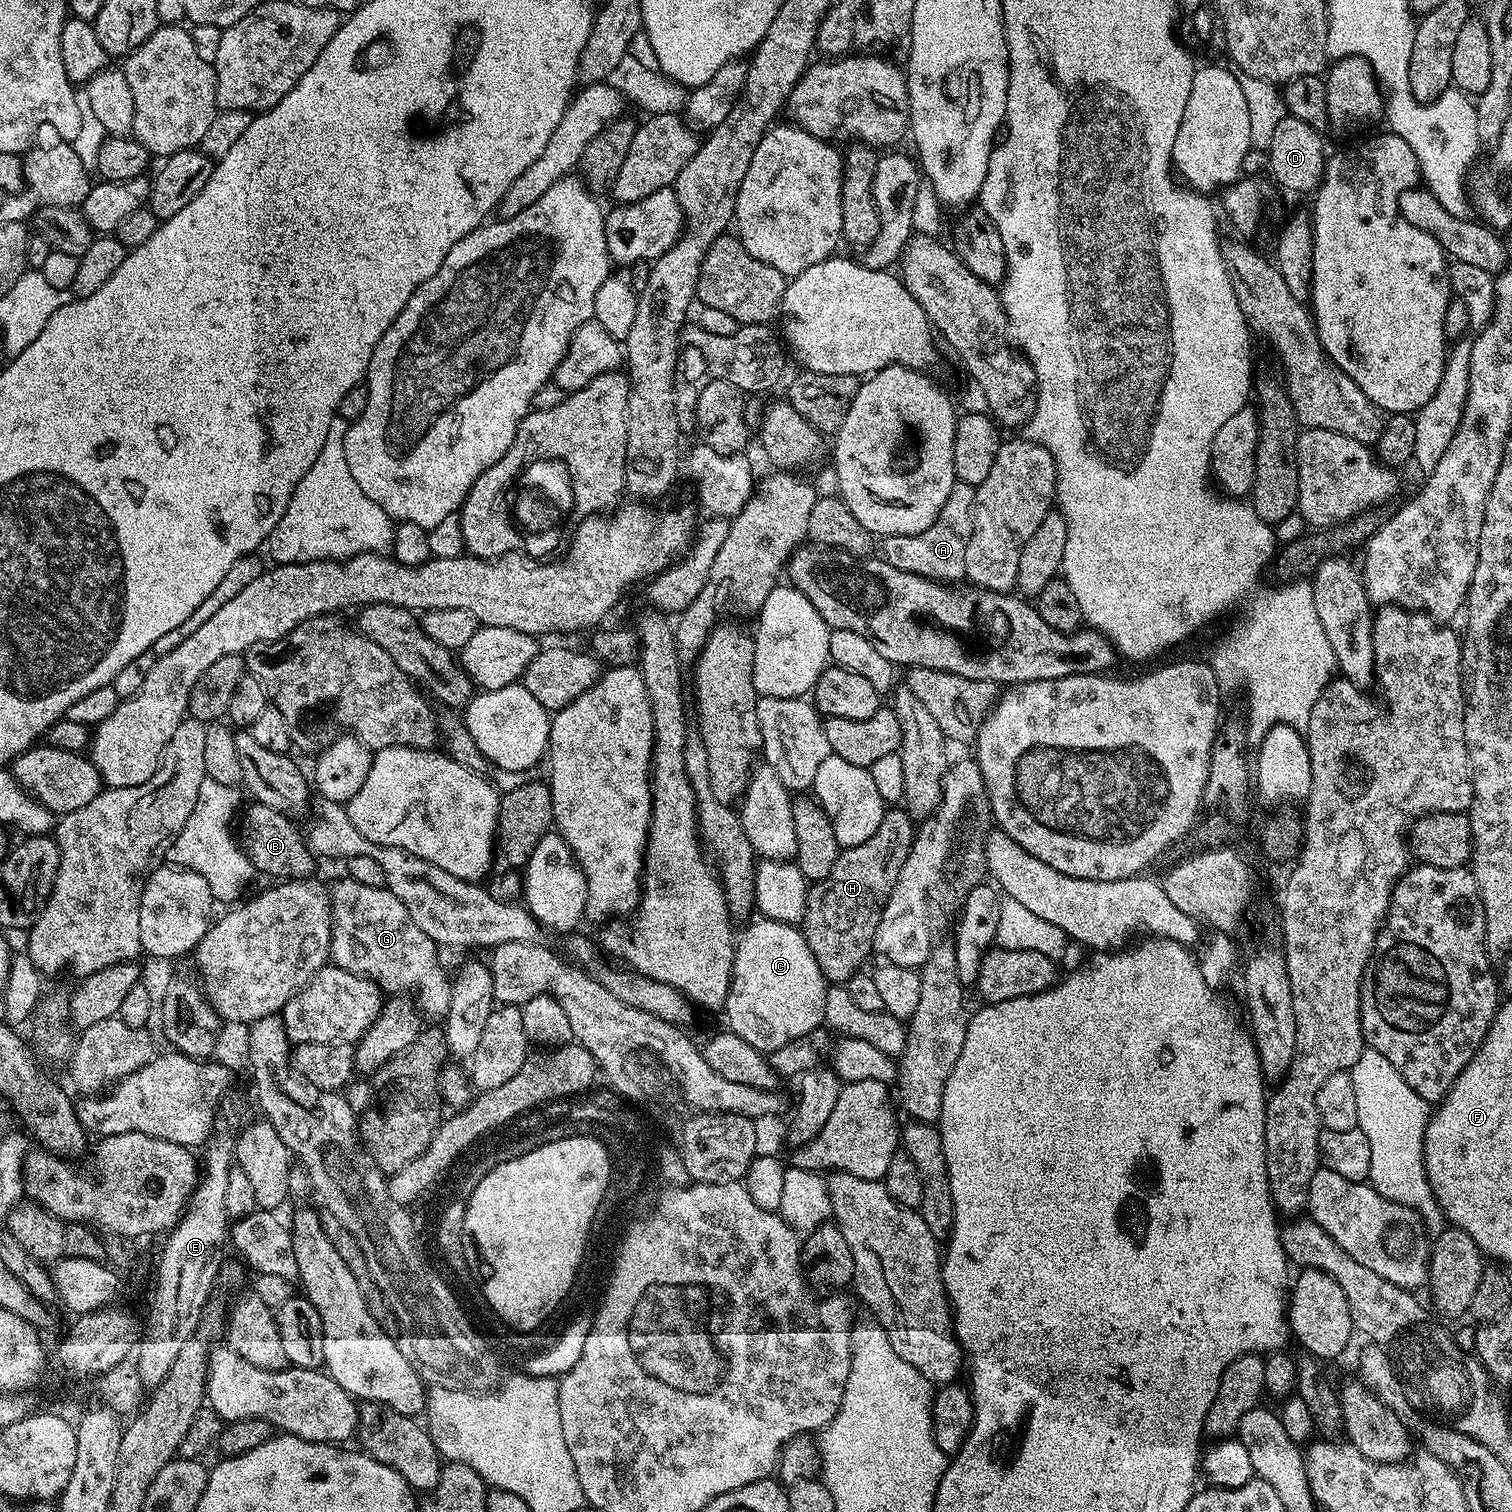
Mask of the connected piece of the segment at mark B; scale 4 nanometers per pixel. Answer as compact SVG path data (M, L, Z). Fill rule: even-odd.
M249 803L249 808L243 809L244 821L238 824L238 836L242 847L247 852L253 869L257 873L265 872L268 876L276 876L277 881L307 880L318 863L315 852L308 849L303 833L292 825L293 821L281 814L278 810L270 810L265 804Z

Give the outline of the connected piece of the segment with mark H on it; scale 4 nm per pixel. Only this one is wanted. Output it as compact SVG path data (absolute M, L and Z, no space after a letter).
M892 806L887 809L885 816L882 818L881 825L878 826L878 830L872 837L867 838L866 842L862 842L861 845L855 845L853 848L844 848L840 853L840 857L834 862L834 866L830 870L830 874L825 880L817 880L808 889L808 901L805 904L805 912L802 921L802 931L806 942L810 946L810 950L813 951L814 958L817 959L818 966L821 967L821 972L828 982L833 985L843 985L851 976L857 975L861 971L860 968L864 964L864 959L868 955L873 955L874 949L872 943L874 942L874 934L878 930L878 922L882 918L882 910L886 906L886 902L890 898L890 894L894 890L894 882L898 882L898 874L902 870L902 866L906 862L908 857L908 851L912 849L912 842L914 839L914 820L909 816L907 811L900 806Z

